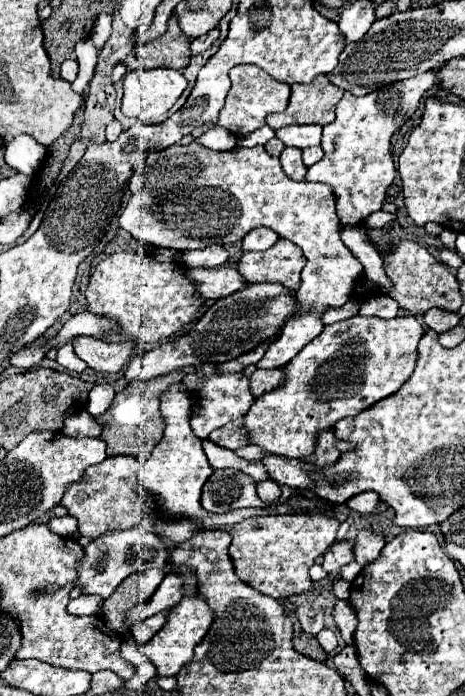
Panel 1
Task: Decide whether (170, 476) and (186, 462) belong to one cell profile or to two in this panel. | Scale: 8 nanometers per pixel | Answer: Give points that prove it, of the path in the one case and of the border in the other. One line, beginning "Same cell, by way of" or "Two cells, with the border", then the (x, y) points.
Same cell, by way of (176, 470)

